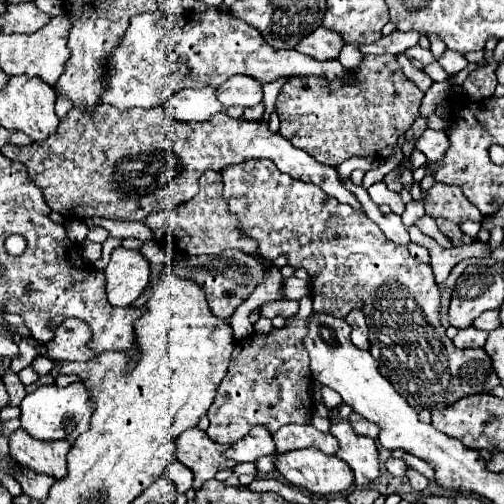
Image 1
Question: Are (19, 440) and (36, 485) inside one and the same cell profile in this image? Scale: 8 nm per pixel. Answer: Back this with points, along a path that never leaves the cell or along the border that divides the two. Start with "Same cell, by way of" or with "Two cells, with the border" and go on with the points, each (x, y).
Two cells, with the border (12, 461), (17, 461), (24, 467), (32, 468), (32, 471), (51, 475), (55, 479)

